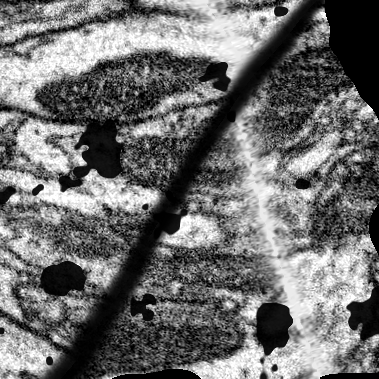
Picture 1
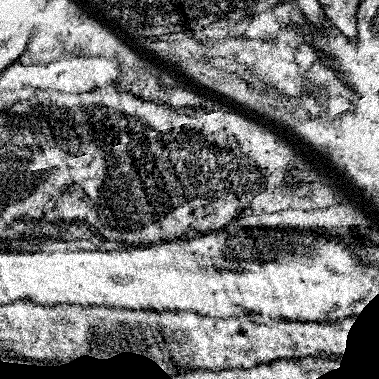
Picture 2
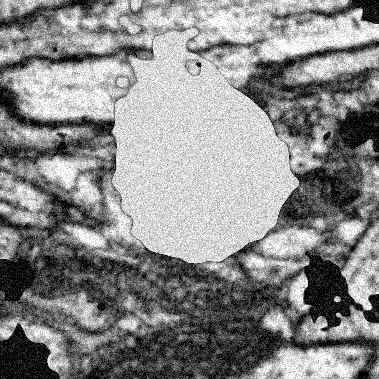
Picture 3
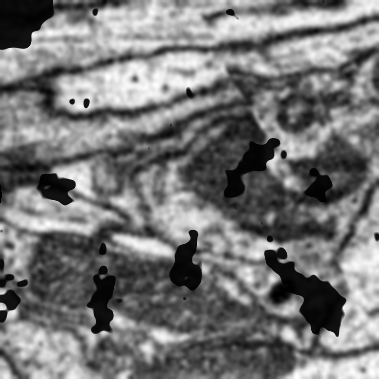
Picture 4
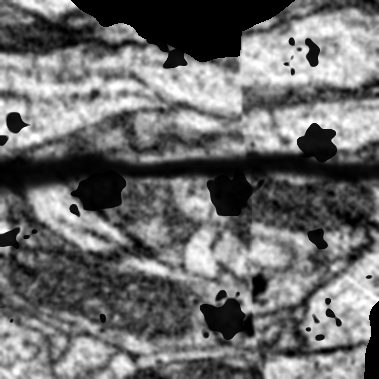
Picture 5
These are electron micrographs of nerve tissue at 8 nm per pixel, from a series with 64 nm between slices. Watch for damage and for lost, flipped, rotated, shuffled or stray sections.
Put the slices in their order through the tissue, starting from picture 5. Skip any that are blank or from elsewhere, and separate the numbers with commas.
5, 4, 3, 2, 1

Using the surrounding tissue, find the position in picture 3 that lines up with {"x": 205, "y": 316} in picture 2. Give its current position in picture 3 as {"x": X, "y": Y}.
{"x": 136, "y": 43}

